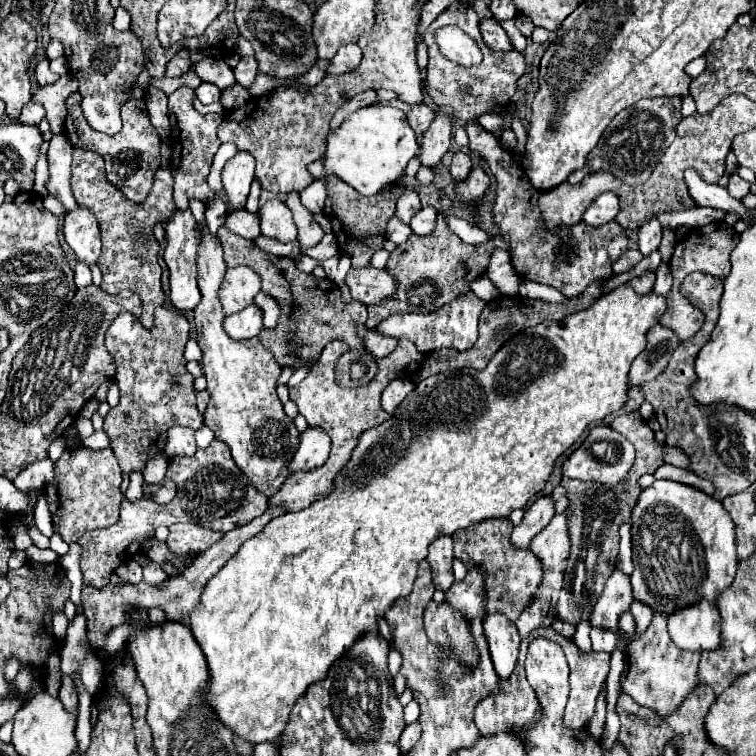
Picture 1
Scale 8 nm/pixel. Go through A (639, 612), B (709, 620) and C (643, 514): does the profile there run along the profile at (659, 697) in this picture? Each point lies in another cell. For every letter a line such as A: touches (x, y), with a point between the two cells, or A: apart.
A: touches (643, 631)
B: touches (674, 642)
C: touches (661, 613)

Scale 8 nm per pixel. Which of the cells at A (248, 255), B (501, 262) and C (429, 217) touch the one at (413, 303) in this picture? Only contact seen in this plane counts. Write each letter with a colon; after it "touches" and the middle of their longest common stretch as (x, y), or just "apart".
A: touches (367, 314)
B: touches (490, 256)
C: touches (431, 231)

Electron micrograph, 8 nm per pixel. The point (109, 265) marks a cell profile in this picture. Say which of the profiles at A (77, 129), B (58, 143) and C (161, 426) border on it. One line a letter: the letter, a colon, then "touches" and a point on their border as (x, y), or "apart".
A: touches (112, 183)
B: touches (70, 178)
C: touches (152, 317)

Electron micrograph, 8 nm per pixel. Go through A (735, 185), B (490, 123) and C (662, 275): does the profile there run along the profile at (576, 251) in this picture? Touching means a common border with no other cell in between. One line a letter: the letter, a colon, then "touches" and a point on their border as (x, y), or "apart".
A: apart
B: touches (482, 127)
C: apart

